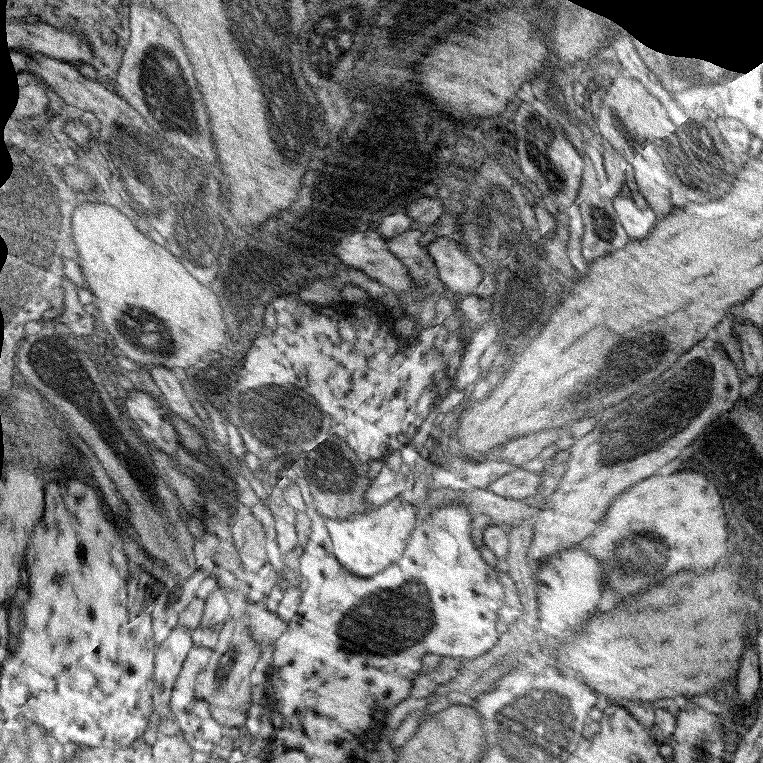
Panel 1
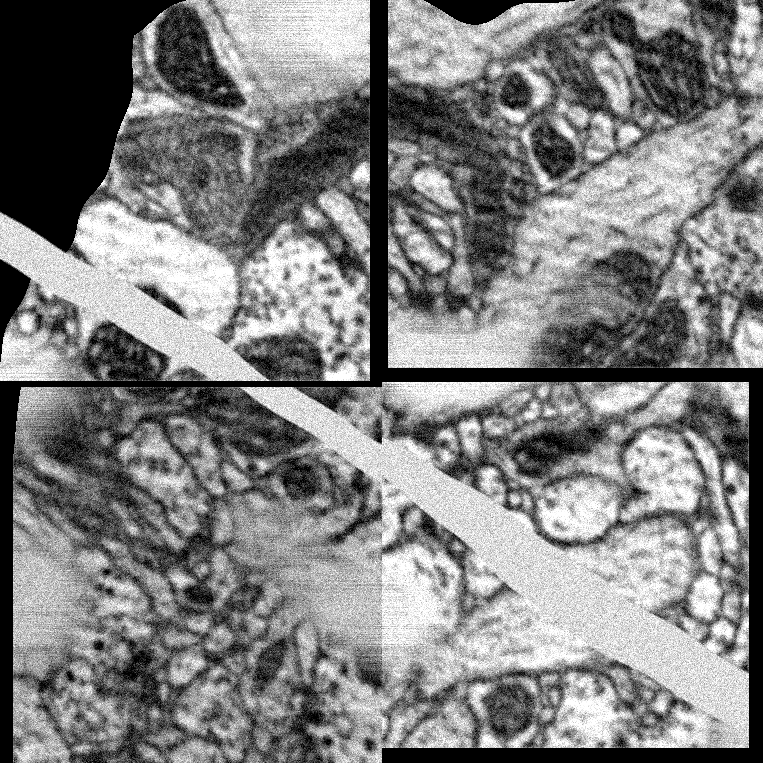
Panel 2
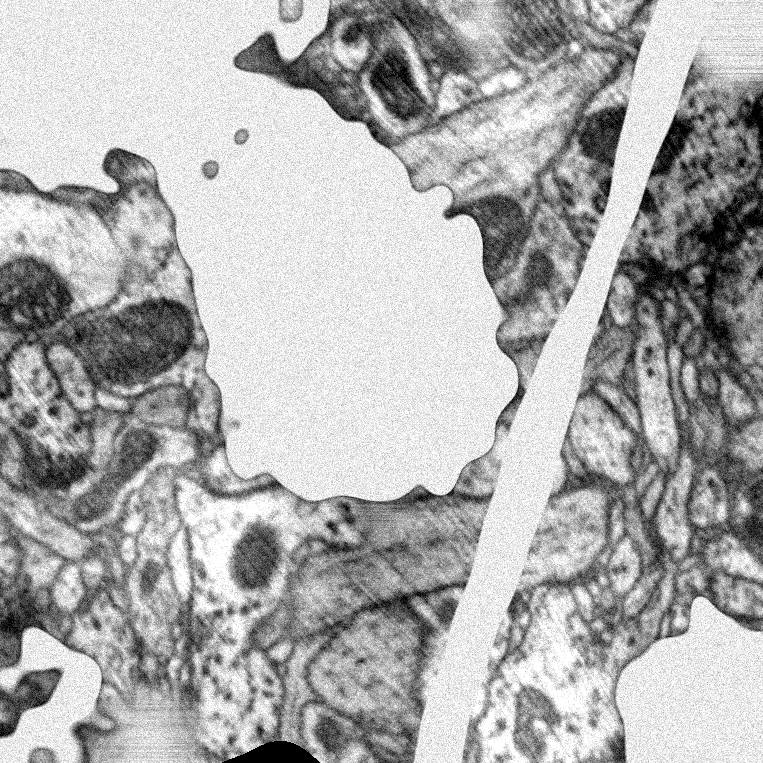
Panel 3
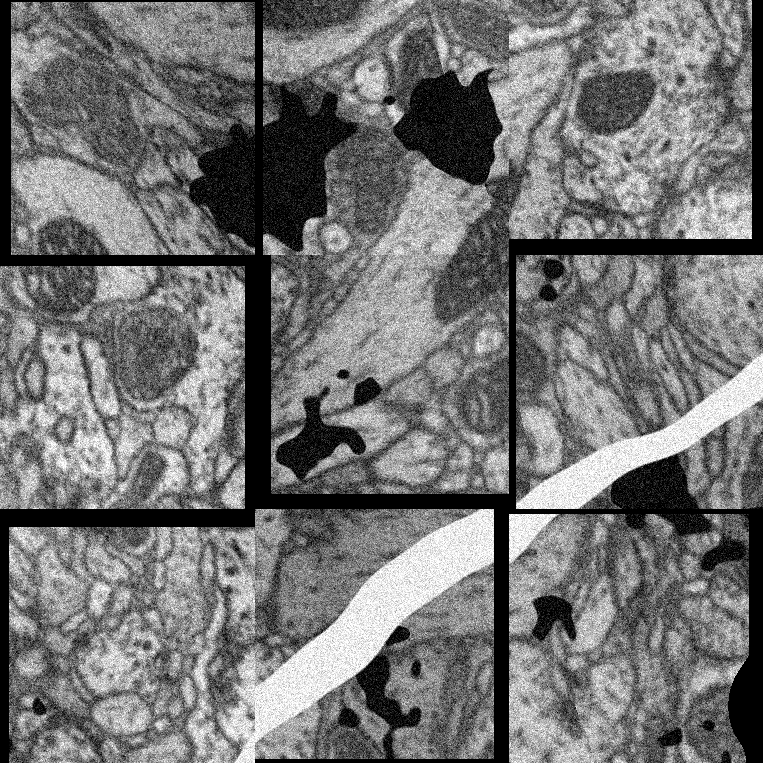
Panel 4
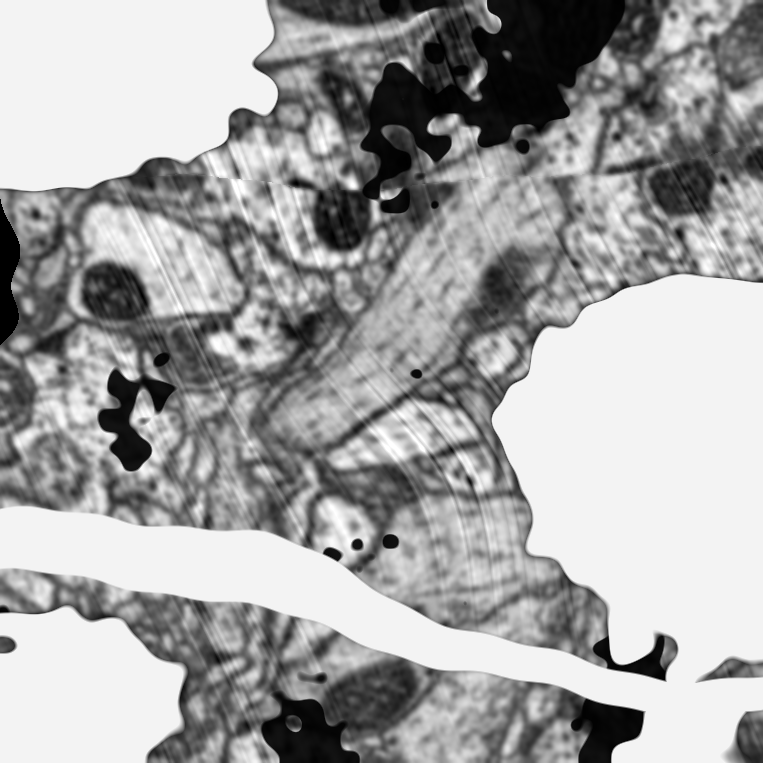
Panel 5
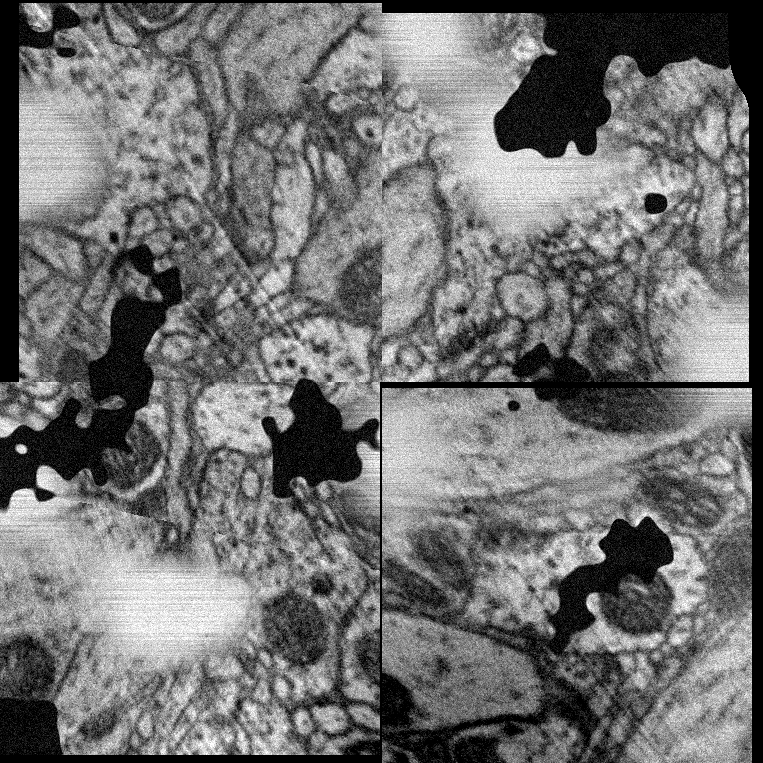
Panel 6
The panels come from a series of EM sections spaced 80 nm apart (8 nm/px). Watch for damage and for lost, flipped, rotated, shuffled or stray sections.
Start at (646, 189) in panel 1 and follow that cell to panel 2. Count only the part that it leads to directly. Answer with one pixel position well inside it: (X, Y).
(621, 96)

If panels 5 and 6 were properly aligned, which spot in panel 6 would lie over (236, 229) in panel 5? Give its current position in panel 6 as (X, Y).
(517, 625)

